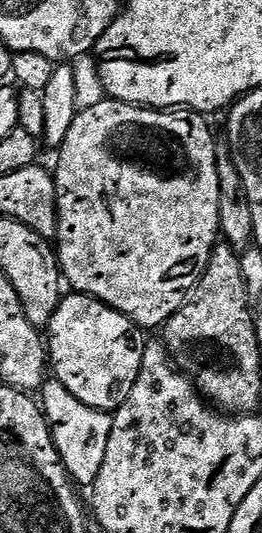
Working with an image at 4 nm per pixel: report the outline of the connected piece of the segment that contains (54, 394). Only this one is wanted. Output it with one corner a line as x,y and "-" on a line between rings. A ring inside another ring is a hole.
47,378
40,392
40,406
50,427
50,436
58,450
60,461
66,467
66,474
79,488
93,488
96,477
104,465
104,452
108,450
108,437
112,437
113,414
109,411
92,409
84,401
72,397
58,379

